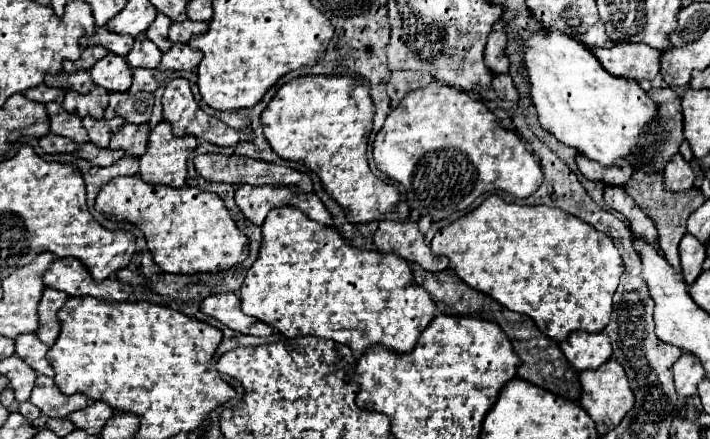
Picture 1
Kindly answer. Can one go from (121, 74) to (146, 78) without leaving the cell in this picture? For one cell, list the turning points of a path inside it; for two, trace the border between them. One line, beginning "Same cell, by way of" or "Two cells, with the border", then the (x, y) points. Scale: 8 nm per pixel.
Two cells, with the border (128, 91), (132, 85), (132, 68)

